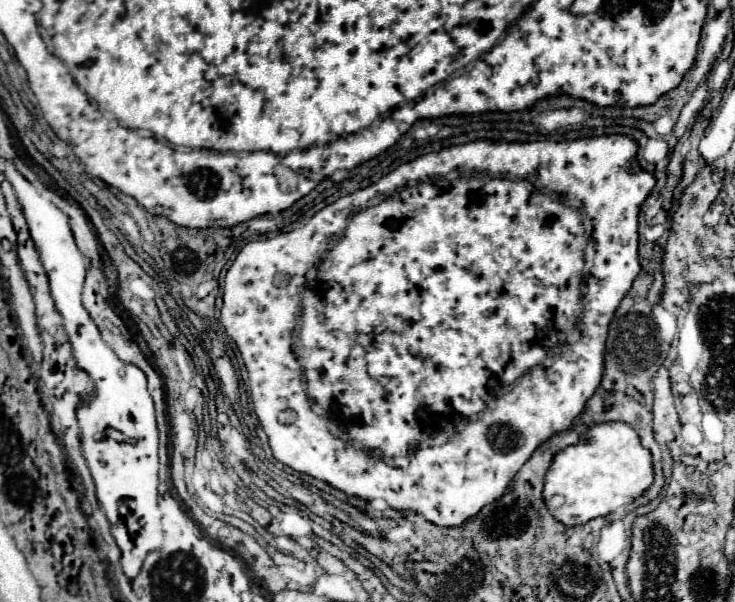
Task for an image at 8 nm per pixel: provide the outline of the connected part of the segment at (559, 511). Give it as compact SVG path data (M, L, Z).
M607 421L591 425L577 445L561 449L545 475L543 499L549 513L573 527L595 517L609 515L631 503L653 483L651 453L639 441L639 435L623 421Z

